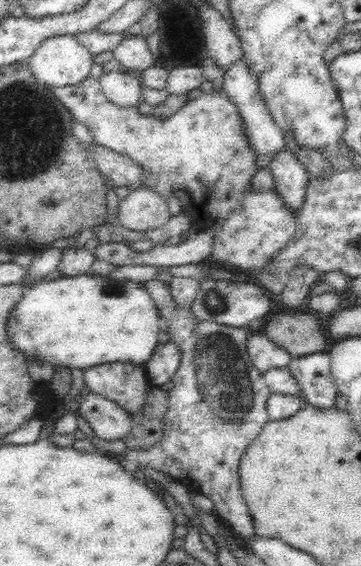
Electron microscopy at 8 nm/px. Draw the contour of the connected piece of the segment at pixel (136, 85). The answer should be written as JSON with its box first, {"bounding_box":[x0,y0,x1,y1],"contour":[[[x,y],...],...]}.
{"bounding_box":[98,70,143,108],"contour":[[[125,70],[104,72],[98,82],[104,96],[114,104],[127,108],[140,103],[143,85],[139,74]]]}

